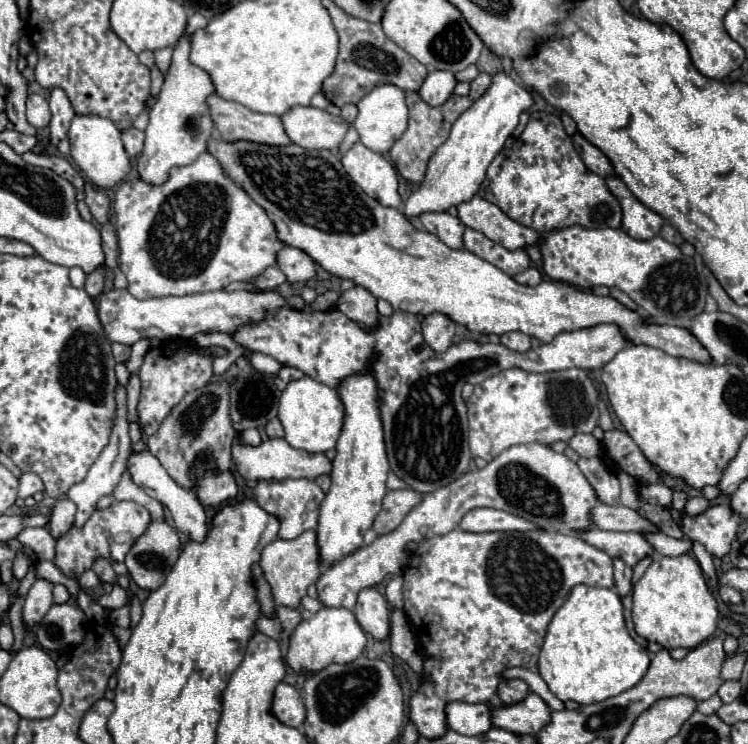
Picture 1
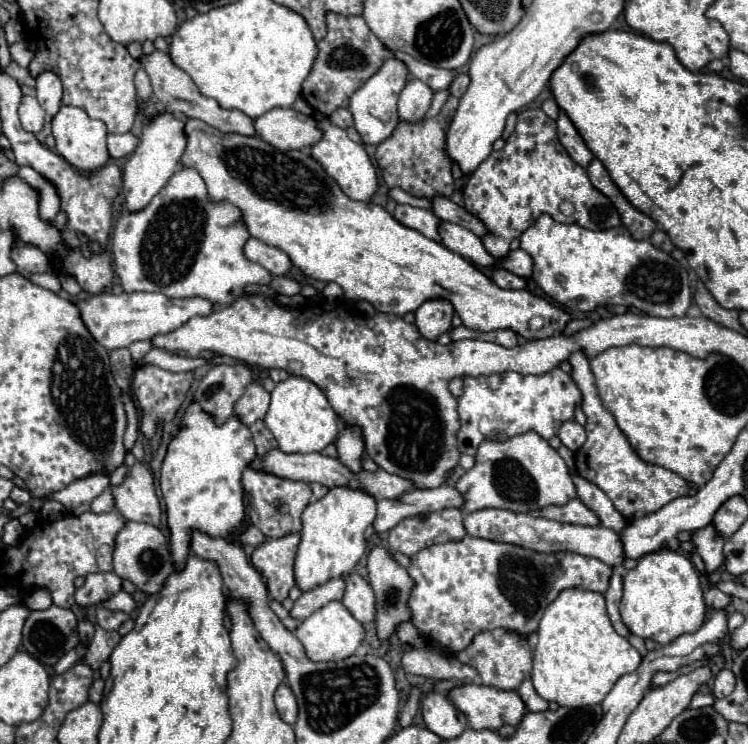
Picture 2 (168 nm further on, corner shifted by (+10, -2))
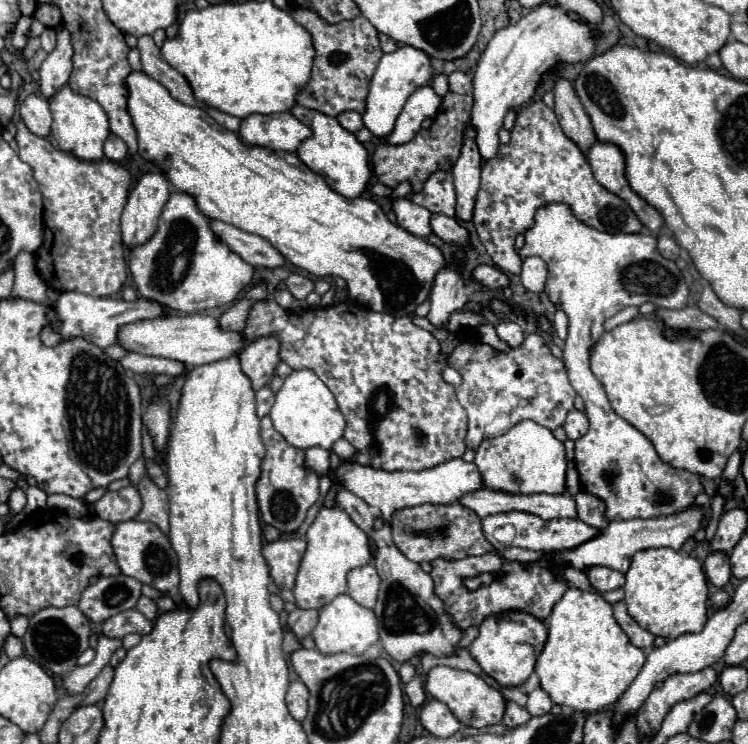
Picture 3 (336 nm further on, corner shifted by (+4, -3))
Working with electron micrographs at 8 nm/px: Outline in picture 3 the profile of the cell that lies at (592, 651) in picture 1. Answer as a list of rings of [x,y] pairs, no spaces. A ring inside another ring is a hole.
[[[567,588],[563,598],[553,606],[547,620],[549,638],[537,658],[535,672],[541,688],[559,706],[577,712],[597,712],[613,706],[643,668],[645,654],[633,646],[627,634],[613,618],[613,606],[601,594]]]

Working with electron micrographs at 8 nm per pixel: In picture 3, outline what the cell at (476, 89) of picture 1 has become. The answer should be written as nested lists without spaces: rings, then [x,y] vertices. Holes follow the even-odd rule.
[[[451,72],[449,74],[449,90],[457,94],[473,92],[473,76],[469,72]]]

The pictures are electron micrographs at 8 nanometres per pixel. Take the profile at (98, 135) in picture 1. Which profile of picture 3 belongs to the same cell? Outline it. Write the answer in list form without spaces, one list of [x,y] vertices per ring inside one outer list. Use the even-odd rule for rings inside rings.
[[[65,84],[49,98],[49,108],[53,112],[51,134],[63,152],[73,154],[81,160],[101,160],[103,158],[103,144],[109,136],[109,122],[107,122],[105,110],[95,100],[75,94],[71,86]]]

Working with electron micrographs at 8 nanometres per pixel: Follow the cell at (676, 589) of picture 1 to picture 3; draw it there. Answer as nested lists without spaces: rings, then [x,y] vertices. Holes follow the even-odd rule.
[[[649,548],[633,556],[627,570],[625,604],[629,616],[655,636],[675,640],[687,632],[701,632],[707,620],[707,578],[703,566],[689,554],[673,548]]]

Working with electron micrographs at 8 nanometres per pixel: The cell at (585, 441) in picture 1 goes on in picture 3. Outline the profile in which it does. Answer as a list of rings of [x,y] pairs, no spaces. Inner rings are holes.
[[[571,410],[565,418],[565,424],[563,424],[565,432],[567,432],[567,438],[571,440],[577,440],[579,436],[583,436],[589,428],[589,420],[585,416],[585,412],[579,412],[579,410]]]

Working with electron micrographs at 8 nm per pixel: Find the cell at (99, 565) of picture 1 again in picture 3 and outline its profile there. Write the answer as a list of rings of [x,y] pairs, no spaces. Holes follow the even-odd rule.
[[[119,574],[105,578],[101,576],[95,584],[87,586],[79,610],[91,620],[91,622],[105,622],[107,618],[135,608],[137,600],[141,598],[141,582]]]

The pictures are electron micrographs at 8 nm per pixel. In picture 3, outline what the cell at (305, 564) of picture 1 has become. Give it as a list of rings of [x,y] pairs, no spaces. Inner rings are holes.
[[[293,538],[293,540],[277,540],[269,542],[263,548],[263,556],[267,564],[271,566],[271,578],[277,588],[293,590],[295,576],[301,564],[301,558],[305,554],[305,540]]]

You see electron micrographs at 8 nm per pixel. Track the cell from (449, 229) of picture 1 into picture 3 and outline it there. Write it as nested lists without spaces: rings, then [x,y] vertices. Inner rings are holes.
[[[397,198],[393,200],[391,204],[395,216],[397,216],[397,224],[419,236],[419,238],[427,238],[431,234],[431,226],[429,226],[429,218],[431,218],[431,212],[427,212],[427,208],[423,206],[417,206],[415,202],[407,200],[407,198]]]

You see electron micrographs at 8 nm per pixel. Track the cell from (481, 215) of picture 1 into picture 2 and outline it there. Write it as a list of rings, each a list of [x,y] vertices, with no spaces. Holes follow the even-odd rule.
[[[435,197],[435,199],[433,199],[433,213],[435,213],[441,221],[457,223],[457,225],[473,231],[477,237],[487,235],[487,227],[485,227],[485,223],[483,223],[479,217],[471,215],[465,207],[453,203],[453,201],[447,199],[447,197]]]

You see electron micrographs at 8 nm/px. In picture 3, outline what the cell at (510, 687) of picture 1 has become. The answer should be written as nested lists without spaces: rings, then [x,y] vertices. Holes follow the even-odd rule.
[[[507,610],[495,616],[487,616],[479,626],[479,636],[471,644],[471,656],[479,662],[485,674],[495,678],[501,686],[523,684],[535,668],[537,656],[547,642],[547,626],[539,618],[521,610]]]

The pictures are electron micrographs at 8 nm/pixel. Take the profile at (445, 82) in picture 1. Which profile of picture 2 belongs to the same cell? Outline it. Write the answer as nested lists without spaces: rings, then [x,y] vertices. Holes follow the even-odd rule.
[[[411,77],[399,95],[399,117],[409,121],[423,119],[431,107],[431,99],[433,99],[431,87],[421,79]]]

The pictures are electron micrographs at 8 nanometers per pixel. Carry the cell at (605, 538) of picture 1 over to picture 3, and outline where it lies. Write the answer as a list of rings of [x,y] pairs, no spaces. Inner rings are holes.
[[[505,512],[505,514],[493,514],[493,516],[483,518],[483,532],[497,550],[515,546],[537,550],[537,552],[551,552],[551,550],[575,548],[575,544],[583,544],[583,540],[591,540],[591,536],[595,536],[597,530],[583,524],[577,518],[555,518],[555,520],[545,522],[535,514]]]

